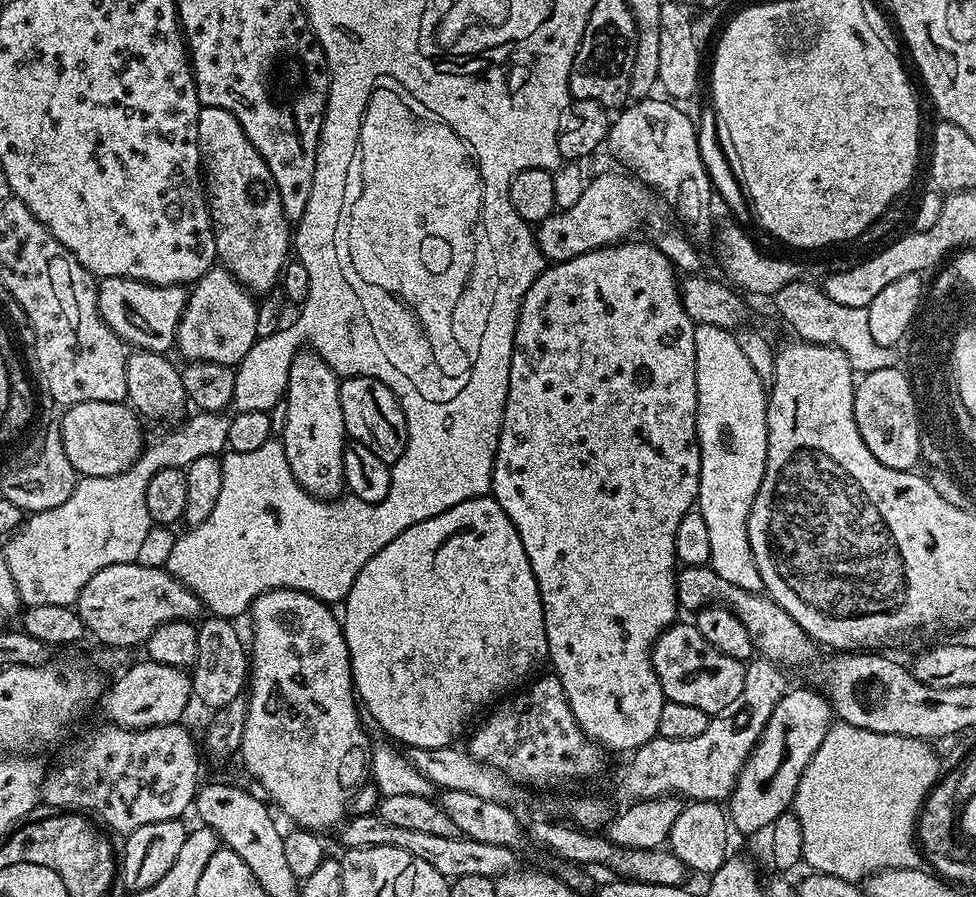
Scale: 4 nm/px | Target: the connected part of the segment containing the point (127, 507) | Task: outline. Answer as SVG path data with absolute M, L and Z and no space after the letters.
M197 411L190 419L164 435L154 444L150 443L128 469L108 477L81 477L73 494L51 510L44 510L29 515L12 537L2 546L6 554L7 566L18 586L20 601L25 607L60 606L71 607L90 578L105 569L106 566L135 563L139 556L153 523L146 507L146 489L154 474L159 470L183 468L197 458L219 455L227 447L230 418L225 413Z

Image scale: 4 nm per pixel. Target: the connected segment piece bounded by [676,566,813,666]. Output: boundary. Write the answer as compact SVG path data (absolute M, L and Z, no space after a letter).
M684 566L677 571L676 602L681 609L689 608L689 613L692 614L709 606L731 608L742 626L746 626L753 649L763 659L773 660L775 664L800 664L812 652L813 645L802 626L798 626L798 622L794 622L794 618L790 618L790 614L786 614L786 610L782 610L782 606L778 606L778 602L774 602L771 596L764 592L742 590L742 586L730 586L730 582L725 582L723 578L718 578L718 574L714 574L711 566Z

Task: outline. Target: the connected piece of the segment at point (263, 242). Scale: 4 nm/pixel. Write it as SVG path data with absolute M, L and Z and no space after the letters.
M201 107L198 146L219 263L229 268L236 281L249 292L268 292L277 287L284 275L294 244L294 232L282 210L274 174L270 174L270 166L266 166L254 142L246 138L246 130L242 130L238 118L234 118L230 110Z

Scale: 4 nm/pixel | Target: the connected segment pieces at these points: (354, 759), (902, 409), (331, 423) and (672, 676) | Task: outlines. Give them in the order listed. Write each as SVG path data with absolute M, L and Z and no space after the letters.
M293 588L271 589L253 601L250 683L246 688L249 710L238 753L249 774L264 787L263 795L276 803L293 825L317 834L323 833L323 828L335 829L345 819L352 795L365 783L368 772L368 736L360 725L350 654L341 621L332 612L324 601Z
M893 366L867 373L867 375L861 379L864 381L859 381L859 383L856 384L856 397L854 398L854 418L858 422L858 434L862 434L862 442L866 442L866 446L870 446L870 454L874 454L874 458L878 458L885 462L904 462L900 460L904 460L908 456L908 440L910 440L910 442L916 442L919 438L917 427L918 418L916 417L917 405L916 398L913 396L913 384L911 379L909 379L903 371L900 373L898 369L899 367Z
M301 350L290 362L288 391L286 393L286 430L282 434L282 443L286 459L293 470L294 478L308 493L317 498L336 498L345 491L342 454L346 443L342 402L340 401L341 377L316 352Z
M680 623L669 624L652 646L654 674L658 674L658 682L664 691L664 699L667 702L682 702L685 706L695 706L696 709L709 714L723 714L731 708L738 694L742 694L742 682L746 682L745 661L730 658L730 654L722 654L722 650L710 646L710 642L706 642L706 638L698 634L695 623Z

